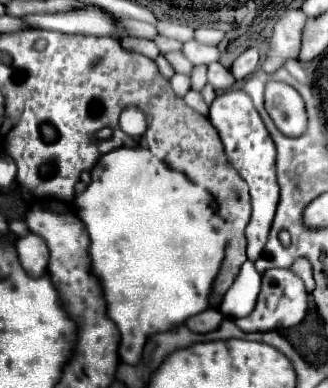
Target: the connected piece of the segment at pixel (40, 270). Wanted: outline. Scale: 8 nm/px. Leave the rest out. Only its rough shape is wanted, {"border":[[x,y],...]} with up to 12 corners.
{"border":[[27,233],[17,239],[17,255],[29,277],[47,273],[45,241]]}

